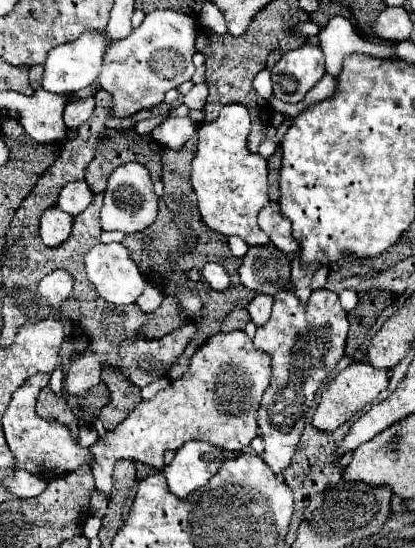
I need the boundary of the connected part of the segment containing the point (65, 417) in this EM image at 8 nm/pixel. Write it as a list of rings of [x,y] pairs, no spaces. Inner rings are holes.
[[[45,386],[39,394],[37,400],[37,414],[43,420],[57,420],[63,424],[69,424],[69,430],[73,432],[73,436],[79,436],[79,428],[77,428],[77,418],[71,412],[71,408],[67,406],[67,400],[57,396],[51,386]]]

